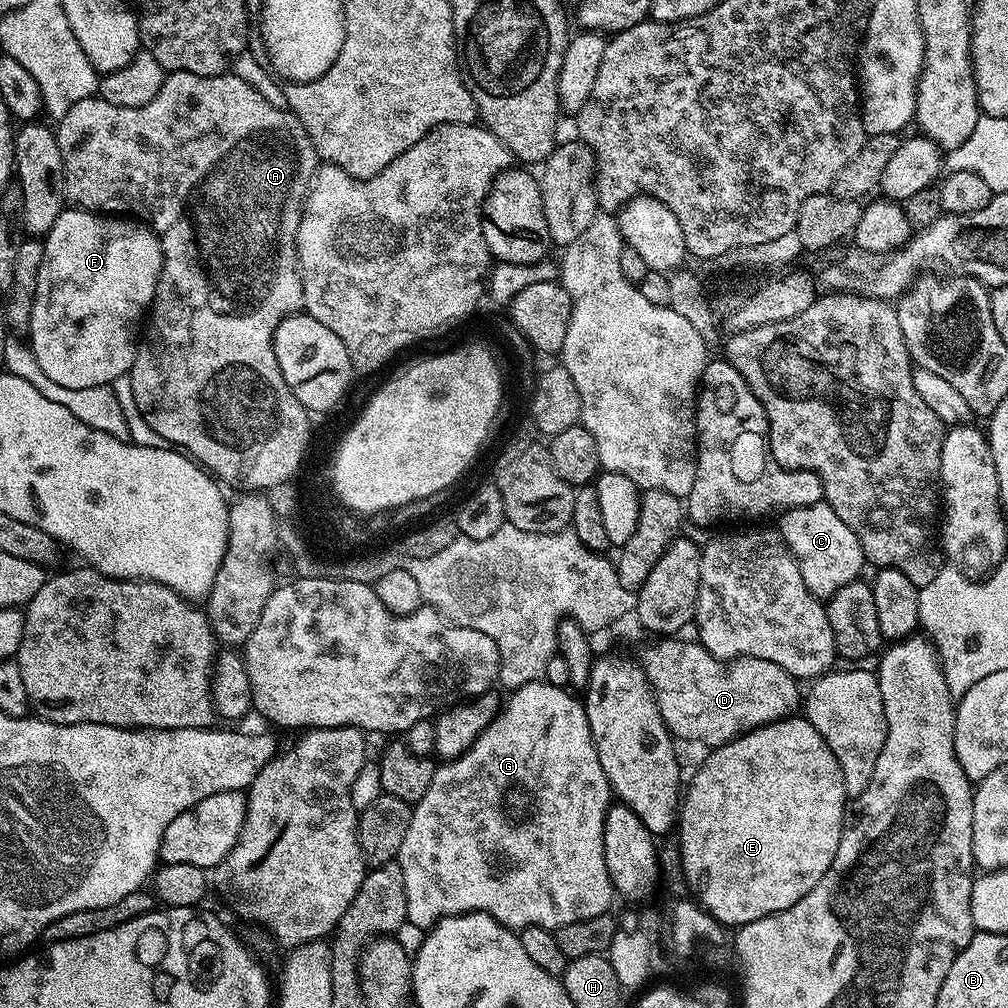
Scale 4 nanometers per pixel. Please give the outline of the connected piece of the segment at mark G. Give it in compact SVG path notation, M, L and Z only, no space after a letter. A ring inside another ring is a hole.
M543 679L513 688L507 694L508 700L506 696L500 711L484 727L482 734L478 734L476 741L461 756L445 760L437 767L426 794L422 794L420 801L413 807L410 830L406 830L406 838L402 838L398 863L406 882L407 921L423 930L431 928L443 916L457 916L463 912L484 912L505 928L513 930L530 926L555 930L566 926L566 922L582 922L586 918L603 916L611 909L608 907L612 904L614 889L606 870L602 830L614 793L606 778L606 770L602 770L602 762L598 762L598 750L590 734L590 722L584 713L584 705L577 697L575 700L571 696L573 693L568 688L559 688Z

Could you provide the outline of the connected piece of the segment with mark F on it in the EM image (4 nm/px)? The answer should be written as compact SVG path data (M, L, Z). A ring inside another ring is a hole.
M68 206L58 214L54 226L50 226L48 235L43 237L43 242L42 270L38 270L26 333L27 339L32 339L30 347L33 358L50 382L58 382L58 386L70 386L70 390L115 385L119 376L127 377L131 373L138 347L136 327L140 319L142 324L151 309L156 293L164 265L159 238L147 223Z

